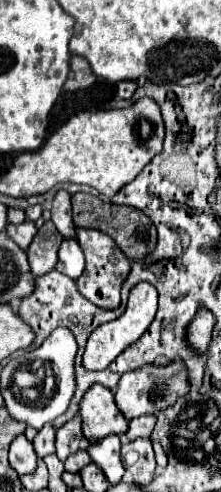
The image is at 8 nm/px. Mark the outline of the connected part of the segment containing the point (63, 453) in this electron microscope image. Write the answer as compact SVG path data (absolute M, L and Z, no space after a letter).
M75 415L63 427L57 429L57 441L55 441L57 443L57 457L61 461L65 461L69 453L75 453L79 449L81 437L83 437L83 433L81 433L81 417Z

